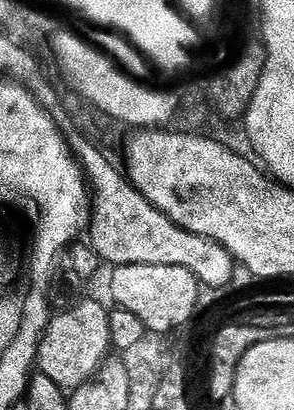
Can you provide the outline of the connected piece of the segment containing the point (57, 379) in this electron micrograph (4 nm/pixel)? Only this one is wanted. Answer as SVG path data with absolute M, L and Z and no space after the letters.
M81 301L50 320L37 347L35 365L60 389L72 391L89 380L110 353L109 309L97 301Z

